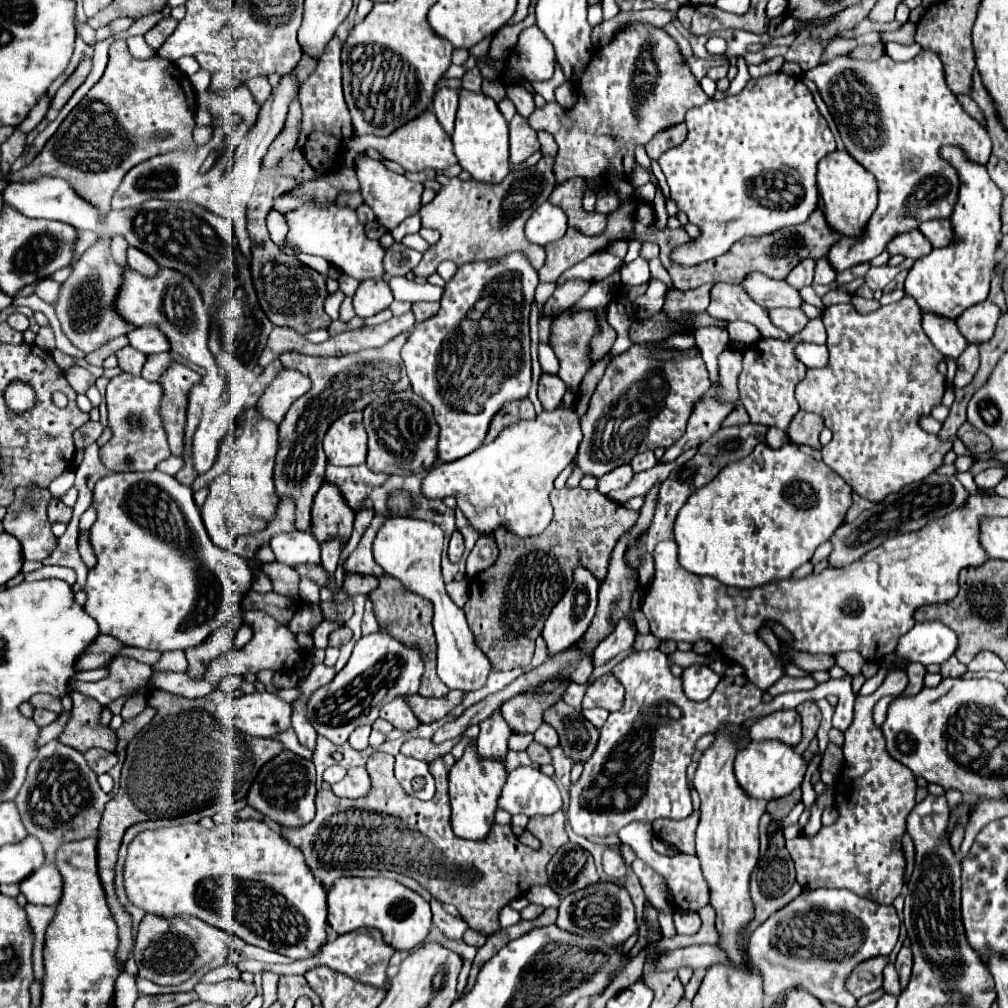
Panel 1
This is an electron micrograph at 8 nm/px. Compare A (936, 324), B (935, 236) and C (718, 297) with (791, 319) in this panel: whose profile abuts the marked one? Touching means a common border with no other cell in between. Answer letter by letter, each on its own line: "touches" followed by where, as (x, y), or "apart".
A: apart
B: apart
C: touches (776, 325)

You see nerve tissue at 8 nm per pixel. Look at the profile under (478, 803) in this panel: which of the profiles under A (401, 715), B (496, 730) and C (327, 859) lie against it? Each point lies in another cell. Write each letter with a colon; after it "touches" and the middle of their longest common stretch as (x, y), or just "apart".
A: apart
B: touches (483, 755)
C: touches (451, 813)

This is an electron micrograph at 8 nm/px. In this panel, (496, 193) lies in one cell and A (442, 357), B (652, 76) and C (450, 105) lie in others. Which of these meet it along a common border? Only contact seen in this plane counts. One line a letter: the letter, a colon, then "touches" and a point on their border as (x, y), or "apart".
A: touches (502, 256)
B: touches (554, 172)
C: apart

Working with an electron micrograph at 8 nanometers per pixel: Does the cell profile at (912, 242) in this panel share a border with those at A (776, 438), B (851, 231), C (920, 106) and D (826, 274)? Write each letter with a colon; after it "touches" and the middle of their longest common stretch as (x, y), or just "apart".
A: apart
B: apart
C: touches (899, 233)
D: apart

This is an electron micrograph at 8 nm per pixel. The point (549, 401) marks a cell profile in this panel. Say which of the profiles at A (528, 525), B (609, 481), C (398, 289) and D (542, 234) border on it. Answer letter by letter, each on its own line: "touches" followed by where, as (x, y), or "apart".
A: touches (553, 409)
B: apart
C: apart
D: apart

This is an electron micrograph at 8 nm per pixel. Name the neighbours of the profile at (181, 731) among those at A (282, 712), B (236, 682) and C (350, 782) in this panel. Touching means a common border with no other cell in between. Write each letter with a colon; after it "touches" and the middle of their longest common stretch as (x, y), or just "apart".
A: touches (234, 715)
B: touches (225, 691)
C: apart

